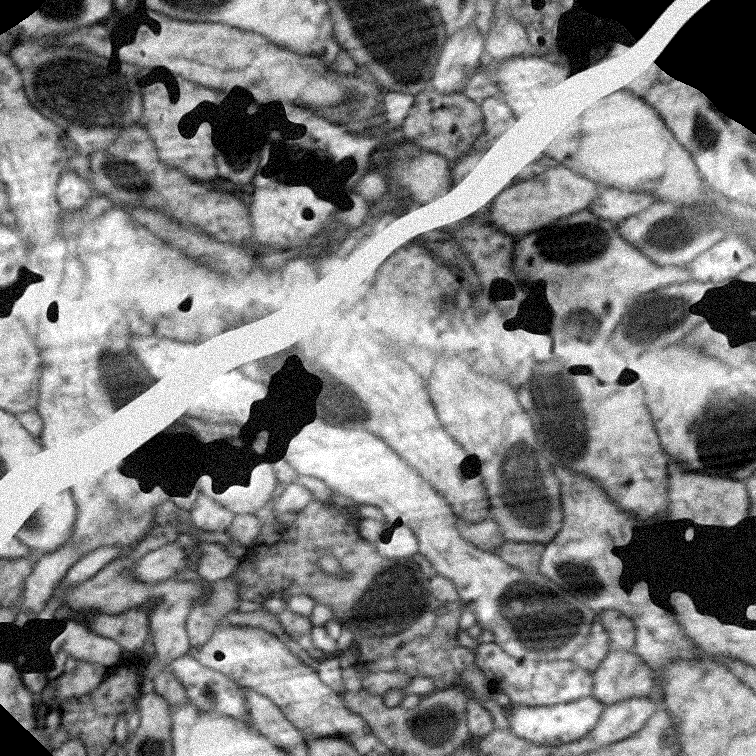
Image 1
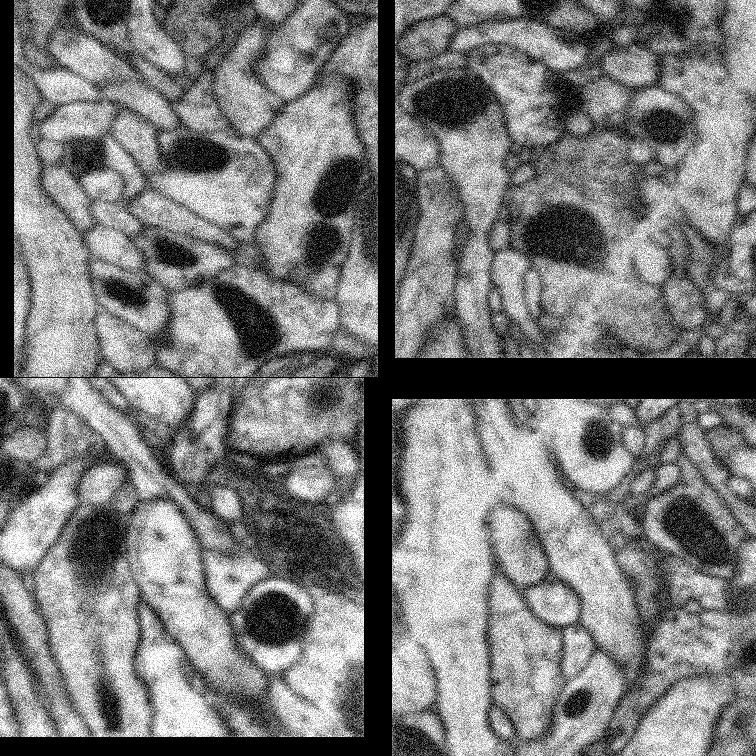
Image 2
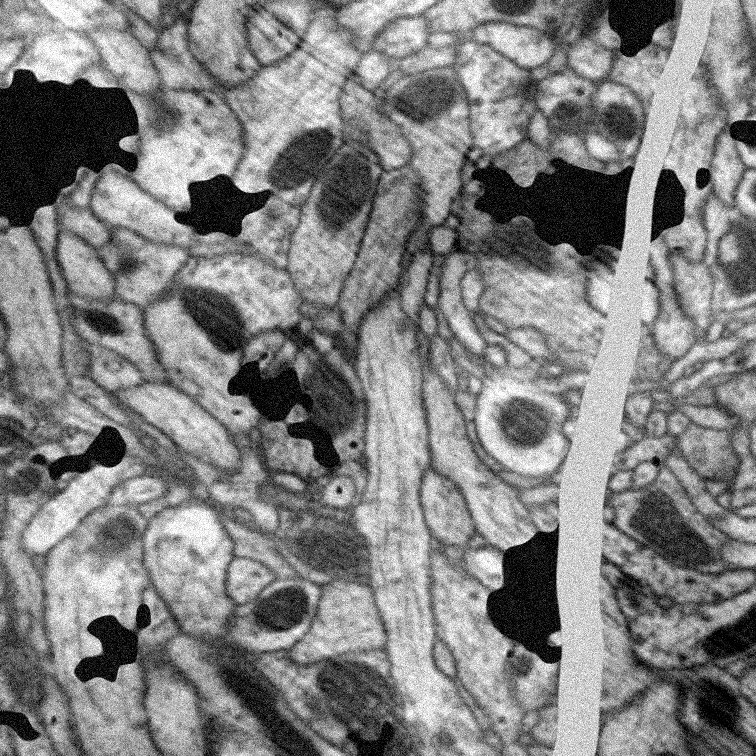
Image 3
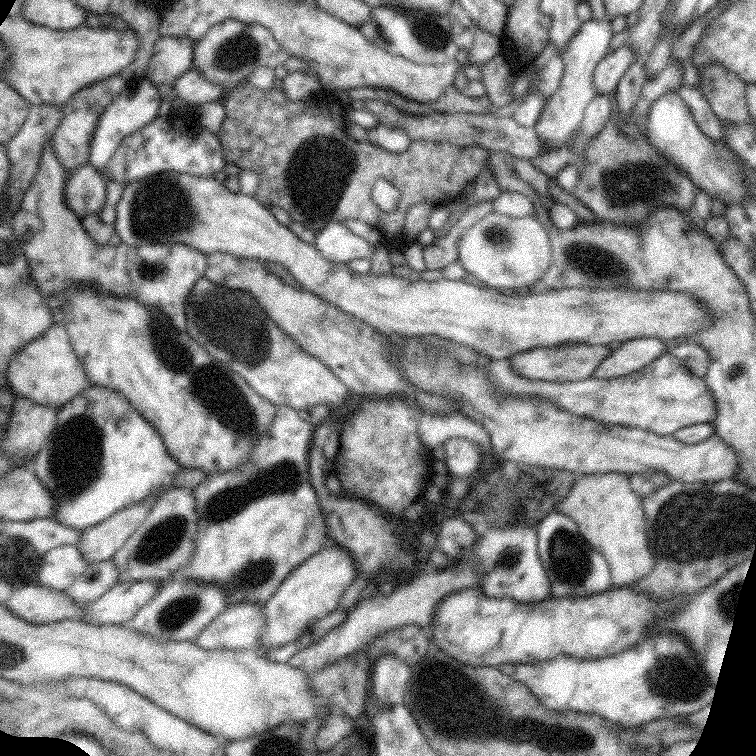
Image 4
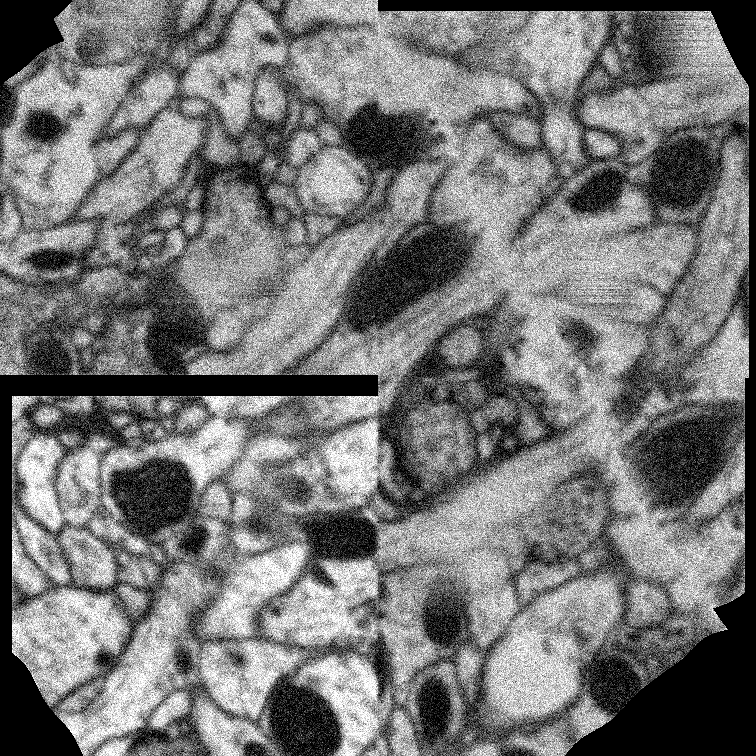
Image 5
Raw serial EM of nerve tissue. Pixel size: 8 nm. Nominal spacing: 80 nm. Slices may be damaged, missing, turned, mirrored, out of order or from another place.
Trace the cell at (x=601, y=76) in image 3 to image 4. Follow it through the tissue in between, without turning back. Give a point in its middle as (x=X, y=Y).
(x=173, y=54)

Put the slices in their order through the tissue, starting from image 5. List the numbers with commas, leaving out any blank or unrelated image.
5, 1, 4, 2, 3

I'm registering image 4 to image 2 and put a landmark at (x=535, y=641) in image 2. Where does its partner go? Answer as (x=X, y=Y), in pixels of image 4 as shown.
(x=649, y=381)

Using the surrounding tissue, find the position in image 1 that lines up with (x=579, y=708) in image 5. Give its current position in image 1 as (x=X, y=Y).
(x=635, y=87)

